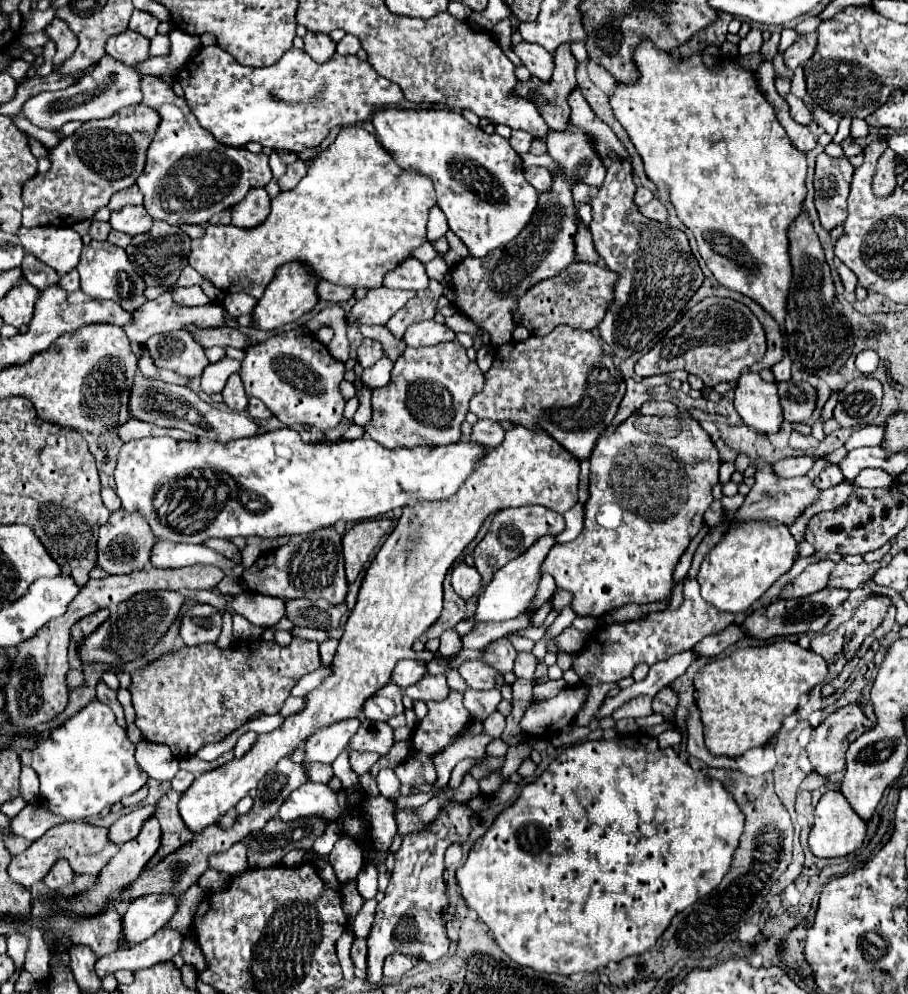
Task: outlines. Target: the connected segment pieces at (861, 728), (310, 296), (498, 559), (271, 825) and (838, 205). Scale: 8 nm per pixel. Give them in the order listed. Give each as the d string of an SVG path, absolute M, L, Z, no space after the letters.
M858 704L844 706L830 714L812 730L812 739L806 747L814 772L820 776L840 772L844 768L844 752L848 744L870 728L872 722L868 722Z
M296 262L280 266L278 274L270 282L270 286L266 288L266 294L262 296L262 300L258 300L258 304L252 310L252 328L264 330L264 332L276 330L284 324L298 320L300 316L308 314L316 302L318 302L316 278L312 274L306 274L306 270L302 270L302 266L298 266Z
M522 506L522 508L506 508L500 510L490 526L490 532L484 536L484 540L474 550L476 570L482 576L484 586L492 582L494 574L506 566L510 560L524 554L538 538L542 536L558 536L564 530L564 518L562 514L544 508L544 506Z
M306 816L306 818L296 818L292 822L284 822L280 818L272 818L260 832L250 834L244 840L244 846L248 848L248 862L250 868L270 868L278 866L280 860L290 852L290 850L306 850L312 854L314 842L324 834L328 828L328 822L324 816Z
M826 152L816 158L814 204L824 230L832 230L846 220L846 198L854 168L848 158L830 158Z

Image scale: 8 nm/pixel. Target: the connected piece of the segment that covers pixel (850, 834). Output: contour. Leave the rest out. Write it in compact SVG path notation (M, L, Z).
M828 790L820 802L816 804L816 822L812 826L810 838L808 838L808 846L812 850L812 854L820 856L820 858L836 858L836 856L846 856L850 852L856 852L868 832L866 820L862 820L854 808L850 806L850 802L846 802L844 794L840 790Z

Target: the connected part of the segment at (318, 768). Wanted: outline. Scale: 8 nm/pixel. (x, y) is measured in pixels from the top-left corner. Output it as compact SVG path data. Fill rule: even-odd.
M314 764L310 768L310 780L312 782L320 782L320 784L328 784L332 780L332 766L326 764Z

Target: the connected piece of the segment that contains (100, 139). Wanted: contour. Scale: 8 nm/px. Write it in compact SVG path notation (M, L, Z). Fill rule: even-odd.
M136 104L136 106L122 108L112 118L90 120L90 122L82 124L72 136L66 136L64 140L60 140L60 144L50 150L52 168L46 174L32 176L22 186L24 203L22 226L25 228L39 226L71 227L72 224L76 224L80 220L92 218L92 214L98 208L108 204L112 194L116 194L116 192L120 192L120 190L124 190L124 188L128 188L136 182L136 178L144 170L146 150L148 150L148 144L152 142L156 126L158 126L158 114L154 114L154 110L150 110L148 106Z

